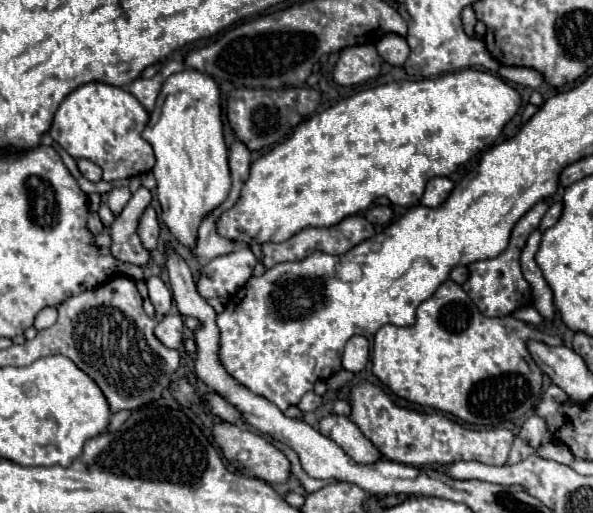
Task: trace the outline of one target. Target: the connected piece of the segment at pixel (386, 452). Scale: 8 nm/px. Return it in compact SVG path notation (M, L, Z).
M368 381L354 385L344 399L352 409L350 419L372 441L382 457L396 463L426 467L432 463L452 463L454 459L474 459L480 463L504 465L514 441L510 429L468 429L442 413L418 413L414 409L398 407L382 387Z

